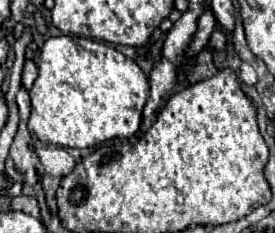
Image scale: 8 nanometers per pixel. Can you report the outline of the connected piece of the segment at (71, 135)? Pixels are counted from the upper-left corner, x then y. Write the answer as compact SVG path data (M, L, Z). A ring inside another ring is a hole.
M58 35L46 39L44 47L40 49L38 61L38 79L30 89L32 113L28 121L28 129L48 145L62 145L62 147L92 147L106 139L114 137L132 137L140 129L142 109L150 95L150 81L146 73L136 65L134 59L126 57L118 49L78 37L78 35Z

